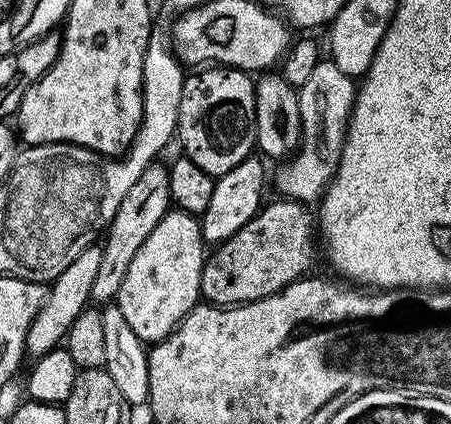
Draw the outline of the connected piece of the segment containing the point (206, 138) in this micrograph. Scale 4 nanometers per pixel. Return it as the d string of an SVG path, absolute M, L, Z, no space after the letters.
M207 65L188 74L183 80L181 89L181 109L177 117L177 143L183 146L182 154L191 159L193 165L205 169L205 173L216 177L229 173L229 169L241 165L241 161L252 158L257 147L255 142L255 79L246 71L238 71L236 67L222 65Z

